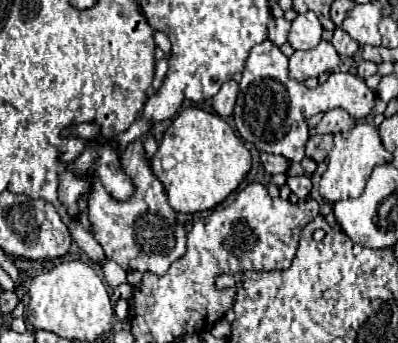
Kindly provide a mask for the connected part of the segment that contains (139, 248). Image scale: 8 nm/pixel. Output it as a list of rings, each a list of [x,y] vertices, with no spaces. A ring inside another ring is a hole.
[[[134,140],[122,152],[122,168],[134,180],[136,192],[130,200],[114,200],[98,178],[92,178],[92,190],[88,194],[88,218],[92,222],[92,234],[104,248],[106,258],[114,260],[124,270],[154,272],[164,276],[174,260],[186,250],[186,230],[176,220],[176,212],[168,204],[162,182],[152,174],[144,158],[142,140]]]

